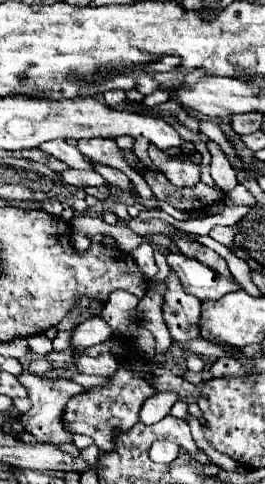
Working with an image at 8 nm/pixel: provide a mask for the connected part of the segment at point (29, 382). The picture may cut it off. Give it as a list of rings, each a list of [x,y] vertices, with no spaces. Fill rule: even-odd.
[[[21,373],[17,377],[29,391],[29,399],[33,403],[31,411],[23,417],[19,417],[19,421],[25,425],[25,429],[35,435],[35,439],[39,443],[67,443],[71,441],[71,433],[67,433],[67,429],[63,429],[63,409],[67,405],[67,401],[73,397],[73,395],[79,395],[85,391],[84,387],[73,381],[67,381],[67,379],[55,379],[55,381],[49,381],[49,379],[43,379],[43,377],[37,377],[37,375],[31,375],[31,373]]]

